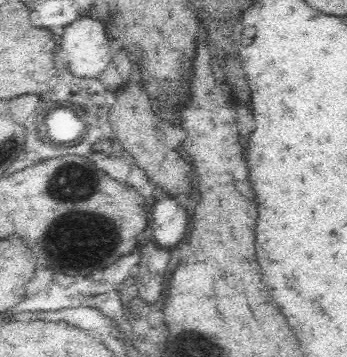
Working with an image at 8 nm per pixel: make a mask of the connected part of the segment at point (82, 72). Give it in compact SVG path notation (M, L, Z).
M90 16L76 18L65 27L62 51L66 53L68 72L80 78L99 79L114 55L106 27Z

